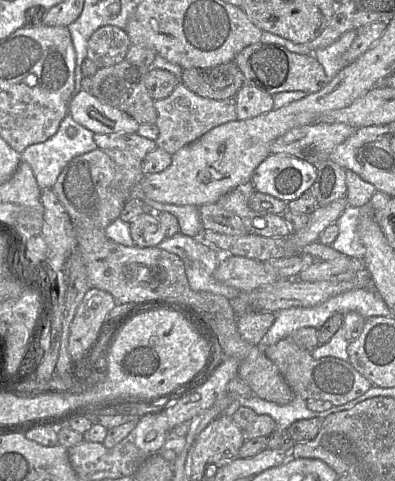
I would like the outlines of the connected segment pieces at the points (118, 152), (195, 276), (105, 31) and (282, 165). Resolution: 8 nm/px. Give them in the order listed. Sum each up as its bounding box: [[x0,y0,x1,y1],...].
[[94,133,157,190],[157,233,240,301],[87,26,132,68],[251,154,317,203]]

